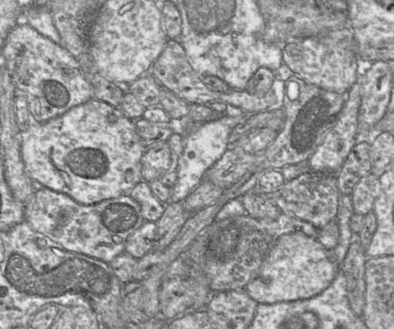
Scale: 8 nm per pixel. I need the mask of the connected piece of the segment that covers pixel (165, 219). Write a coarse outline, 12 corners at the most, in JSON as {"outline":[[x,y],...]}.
{"outline":[[181,201],[166,203],[156,221],[152,250],[164,251],[191,214]]}

